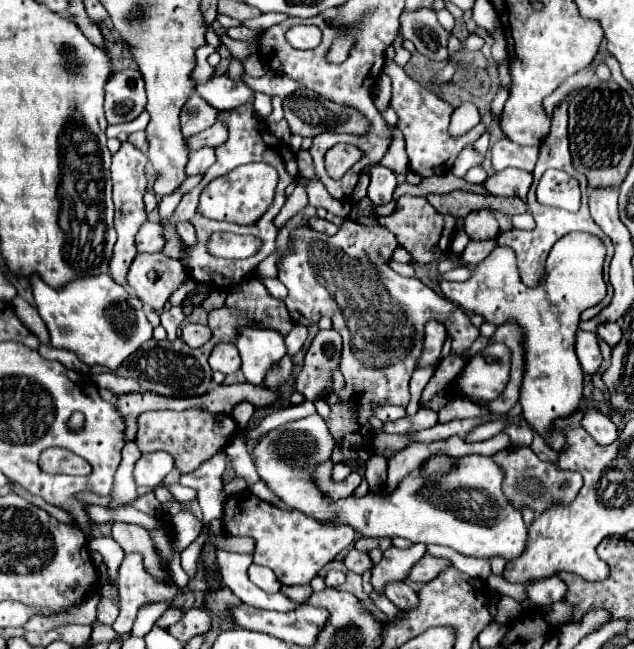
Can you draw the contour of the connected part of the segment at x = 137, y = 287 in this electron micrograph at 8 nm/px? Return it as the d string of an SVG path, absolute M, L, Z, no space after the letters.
M138 253L128 273L128 283L136 297L154 311L160 311L166 305L168 297L182 285L184 279L184 265L164 253Z

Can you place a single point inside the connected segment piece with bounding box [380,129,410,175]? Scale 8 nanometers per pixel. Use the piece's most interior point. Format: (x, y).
(395, 159)

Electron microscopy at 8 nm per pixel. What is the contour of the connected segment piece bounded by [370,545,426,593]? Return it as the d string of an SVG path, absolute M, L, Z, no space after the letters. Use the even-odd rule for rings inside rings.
M412 545L410 549L396 549L390 547L382 561L372 569L372 587L376 593L382 593L384 587L390 581L404 581L410 573L410 569L414 567L414 563L418 563L418 559L426 553L424 545Z

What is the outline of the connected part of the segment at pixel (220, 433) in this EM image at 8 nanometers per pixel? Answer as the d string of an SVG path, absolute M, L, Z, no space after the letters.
M186 409L186 411L148 411L138 417L138 433L136 445L142 453L150 453L156 449L168 451L180 473L190 473L198 469L206 459L218 453L230 441L230 435L236 431L236 423L230 415L210 415L208 411Z

